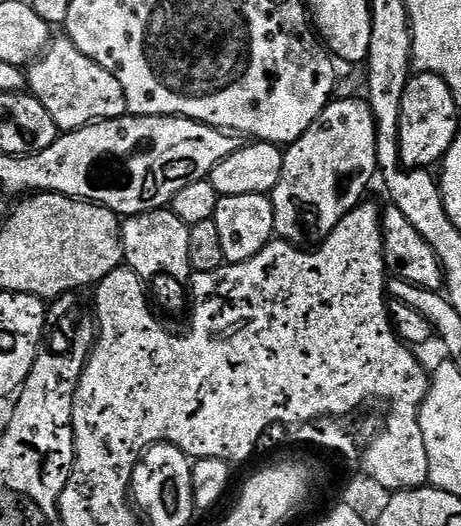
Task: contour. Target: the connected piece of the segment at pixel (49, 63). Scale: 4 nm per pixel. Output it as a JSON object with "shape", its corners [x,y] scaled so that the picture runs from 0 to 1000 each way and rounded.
{"shape":[[[148,70],[119,72],[108,87],[91,99],[89,106],[63,122],[61,127],[61,173],[76,188],[85,188],[104,207],[113,230],[121,230],[128,251],[163,249],[176,241],[189,241],[193,234],[215,234],[221,226],[258,226],[260,221],[275,217],[273,186],[269,169],[260,169],[260,154],[234,139],[208,116],[200,116]]]}

